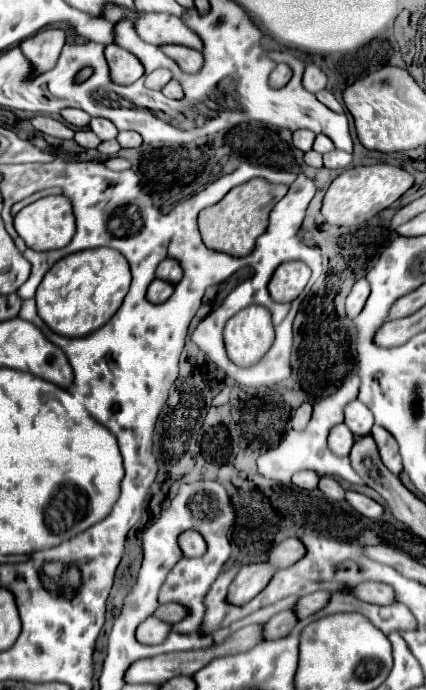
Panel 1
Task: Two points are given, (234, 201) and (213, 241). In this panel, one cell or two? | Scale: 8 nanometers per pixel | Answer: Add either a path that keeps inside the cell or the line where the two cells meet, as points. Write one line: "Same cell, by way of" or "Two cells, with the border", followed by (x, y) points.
Same cell, by way of (219, 221)

